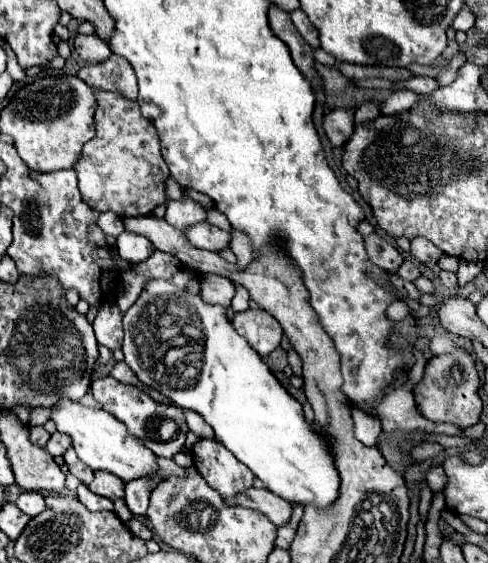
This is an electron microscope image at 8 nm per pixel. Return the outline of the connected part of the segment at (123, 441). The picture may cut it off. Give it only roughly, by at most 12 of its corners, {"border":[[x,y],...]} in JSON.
{"border":[[60,400],[52,420],[78,458],[122,482],[154,478],[156,456],[126,424]]}

